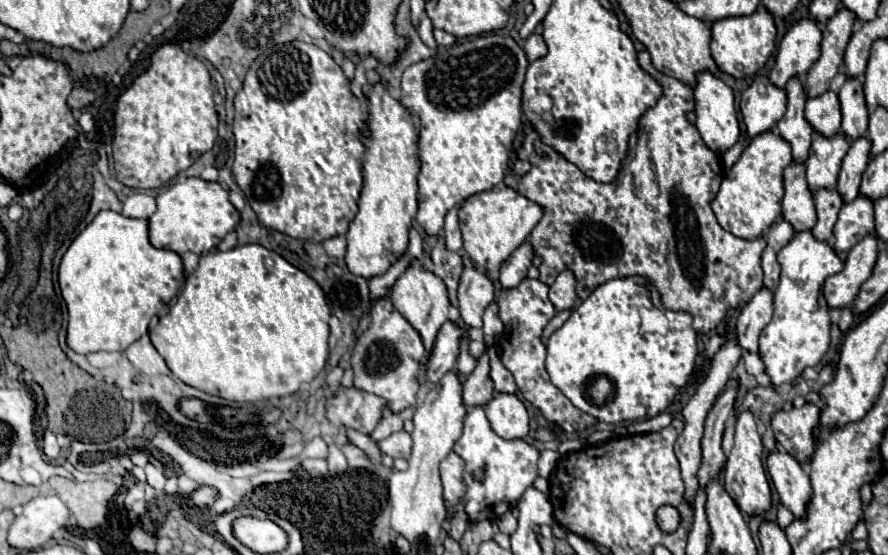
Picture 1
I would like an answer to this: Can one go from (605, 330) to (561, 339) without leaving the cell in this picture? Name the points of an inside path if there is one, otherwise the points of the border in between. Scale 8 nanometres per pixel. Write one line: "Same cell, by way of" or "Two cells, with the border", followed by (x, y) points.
Same cell, by way of (601, 331), (589, 331), (586, 331), (576, 337)

